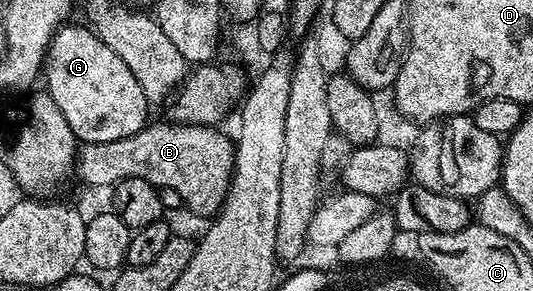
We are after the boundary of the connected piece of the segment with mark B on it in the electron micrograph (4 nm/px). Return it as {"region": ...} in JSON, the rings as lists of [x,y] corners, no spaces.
{"region":[[[154,123],[146,124],[145,128],[139,130],[135,135],[127,135],[123,139],[111,139],[107,143],[85,143],[80,146],[77,160],[75,162],[75,173],[82,177],[89,185],[106,185],[112,187],[118,185],[123,179],[147,179],[147,183],[157,186],[158,189],[170,189],[177,192],[181,196],[182,206],[187,210],[190,209],[193,213],[198,213],[206,219],[212,218],[214,215],[221,212],[225,204],[225,196],[229,193],[229,187],[233,179],[233,154],[235,152],[234,142],[225,133],[220,133],[220,128],[212,125],[178,125],[176,123],[164,123],[165,125],[153,125]]]}

